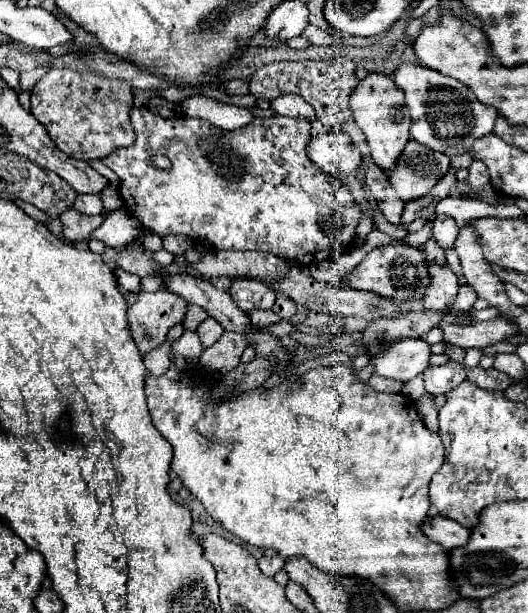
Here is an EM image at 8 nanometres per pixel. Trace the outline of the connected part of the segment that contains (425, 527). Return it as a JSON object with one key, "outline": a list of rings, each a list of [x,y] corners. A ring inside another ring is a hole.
{"outline":[[[431,516],[421,524],[423,534],[441,544],[443,548],[451,550],[453,546],[463,546],[469,540],[469,528],[457,524],[455,520],[443,518],[443,516]]]}

